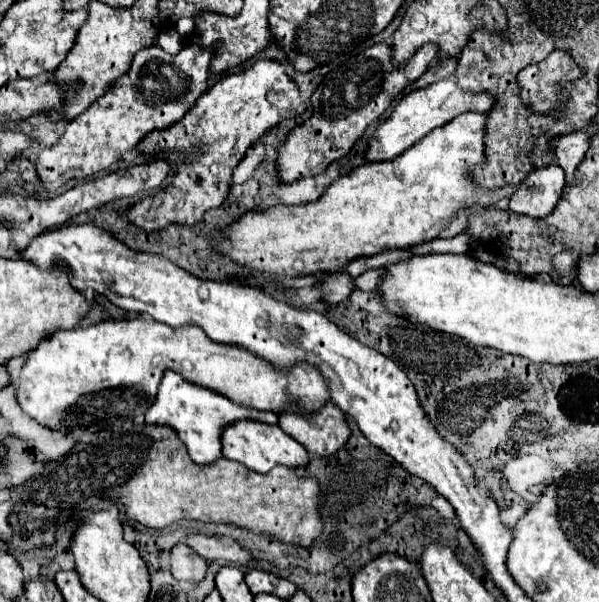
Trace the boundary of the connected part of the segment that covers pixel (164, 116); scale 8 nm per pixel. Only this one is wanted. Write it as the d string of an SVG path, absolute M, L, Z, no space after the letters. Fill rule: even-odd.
M195 43L185 45L177 55L169 55L157 45L141 49L137 53L137 57L133 59L129 73L119 77L117 81L113 81L111 89L105 95L101 95L85 113L81 113L71 123L67 123L63 137L49 151L43 149L39 153L35 169L37 169L37 177L43 183L43 187L47 191L55 191L71 179L87 179L89 175L99 173L99 171L107 169L109 165L113 165L115 161L119 161L121 153L135 149L137 143L147 133L151 133L155 129L167 129L173 123L177 123L195 105L195 101L201 97L201 93L205 93L211 57L213 57L213 47L203 49Z

